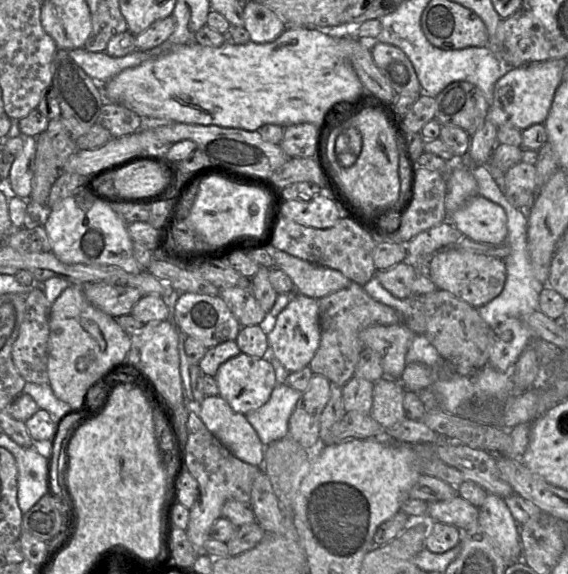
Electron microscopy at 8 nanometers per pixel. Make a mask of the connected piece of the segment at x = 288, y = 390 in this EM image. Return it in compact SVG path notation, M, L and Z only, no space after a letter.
M281 379L263 406L245 414L265 446L288 435L289 418L301 394Z

